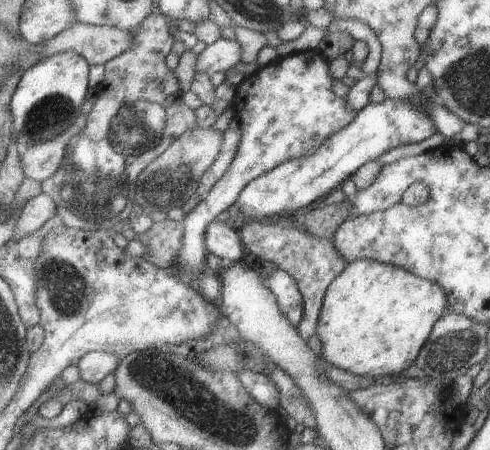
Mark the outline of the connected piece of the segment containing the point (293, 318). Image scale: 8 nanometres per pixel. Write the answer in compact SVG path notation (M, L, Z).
M269 267L266 283L275 295L281 312L296 327L301 320L303 305L298 286L290 274L275 267Z

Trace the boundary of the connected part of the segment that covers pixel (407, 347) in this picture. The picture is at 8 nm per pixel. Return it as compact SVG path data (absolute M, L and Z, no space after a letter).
M369 259L353 261L326 286L314 332L321 344L319 356L354 375L375 378L399 374L413 364L433 323L446 312L445 308L446 296L438 284L416 277L402 267Z

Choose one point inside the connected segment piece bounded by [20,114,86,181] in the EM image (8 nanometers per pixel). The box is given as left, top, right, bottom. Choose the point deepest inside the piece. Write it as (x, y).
(40, 160)

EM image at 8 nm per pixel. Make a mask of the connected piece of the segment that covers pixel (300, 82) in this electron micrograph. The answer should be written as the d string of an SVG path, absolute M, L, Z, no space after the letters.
M316 50L294 52L245 72L231 101L234 116L241 125L237 152L225 174L200 196L200 201L182 218L182 247L174 259L172 275L194 285L195 276L206 266L204 258L208 250L203 233L208 222L222 216L251 179L286 160L312 153L325 138L351 122L355 113L345 108L341 97L333 94L332 80L328 60Z

